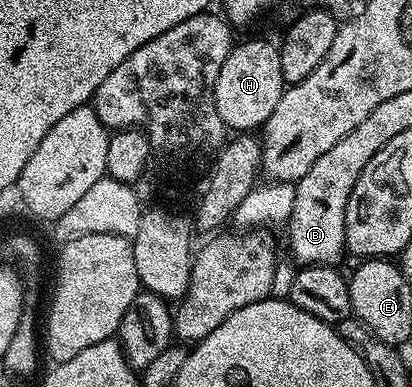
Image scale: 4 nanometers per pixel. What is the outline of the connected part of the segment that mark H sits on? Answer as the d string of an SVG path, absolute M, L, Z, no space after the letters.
M247 40L244 44L236 43L221 66L221 74L217 74L215 83L217 114L224 126L228 129L235 128L231 130L236 133L243 134L248 130L262 129L263 125L267 123L269 114L273 114L273 110L277 110L277 102L281 98L284 87L278 43L270 44L267 40Z

